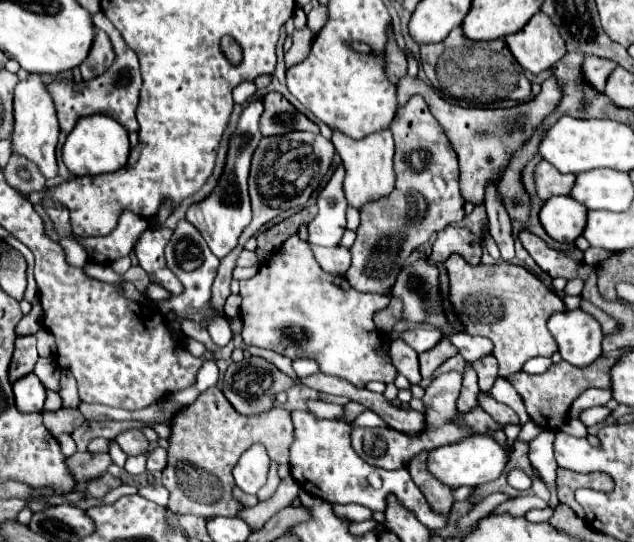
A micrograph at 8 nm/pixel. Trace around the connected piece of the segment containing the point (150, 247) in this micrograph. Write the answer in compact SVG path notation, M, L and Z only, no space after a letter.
M160 225L154 229L146 229L134 245L134 253L138 257L138 265L148 273L150 281L162 285L172 295L180 295L184 291L182 283L172 275L164 261L164 247L172 237L172 229Z

